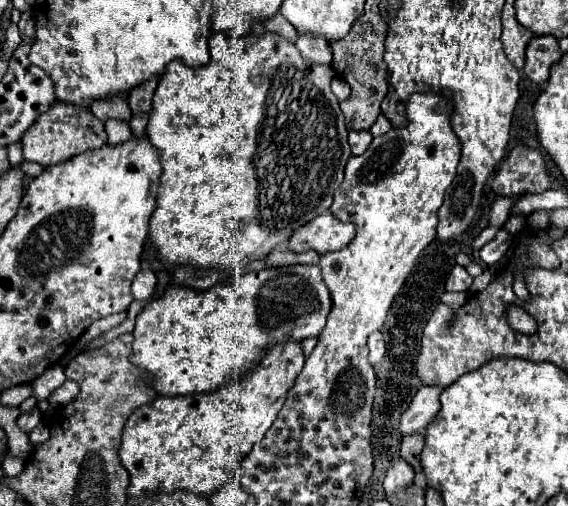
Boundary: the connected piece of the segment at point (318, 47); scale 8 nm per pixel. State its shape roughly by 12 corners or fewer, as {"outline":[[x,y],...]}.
{"outline":[[299,34],[295,46],[317,62],[331,64],[325,38]]}

